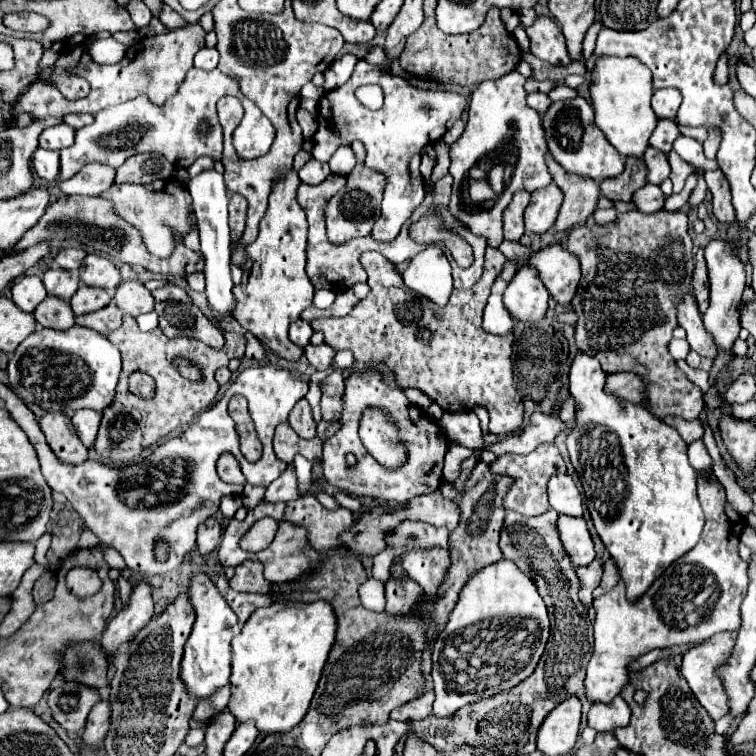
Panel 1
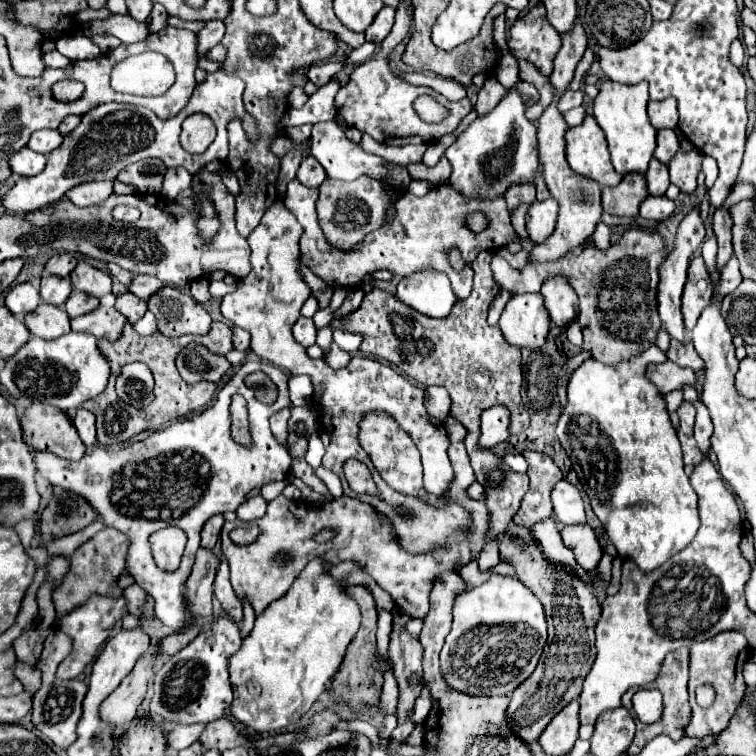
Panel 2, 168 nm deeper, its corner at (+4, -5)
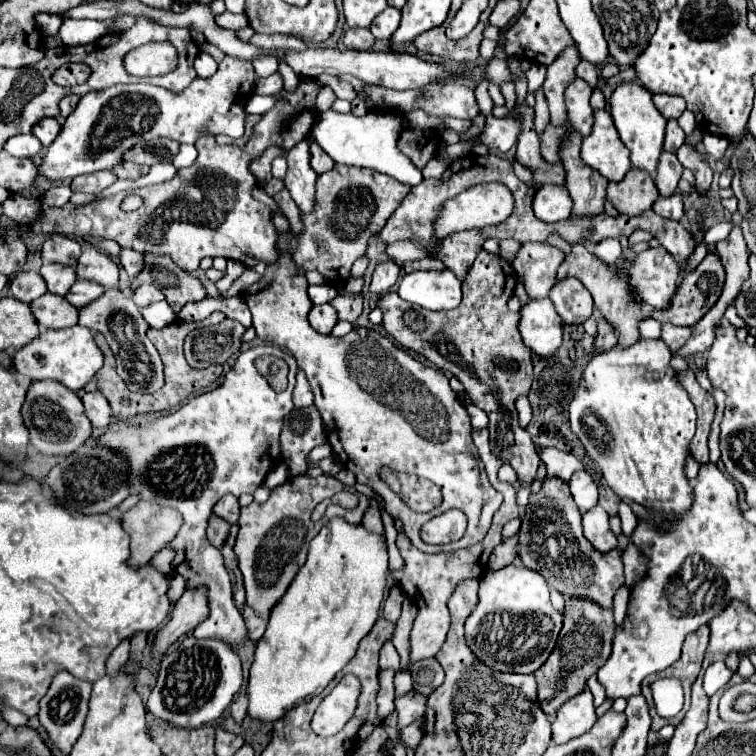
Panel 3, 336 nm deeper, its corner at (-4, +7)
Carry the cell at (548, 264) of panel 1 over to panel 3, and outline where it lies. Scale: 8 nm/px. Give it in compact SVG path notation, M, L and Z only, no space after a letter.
M576 278L556 282L550 290L550 300L566 324L580 324L594 312L590 292Z

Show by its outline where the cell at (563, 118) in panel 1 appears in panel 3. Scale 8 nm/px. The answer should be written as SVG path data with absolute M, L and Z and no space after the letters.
M594 110L594 126L582 140L582 160L612 182L620 182L630 170L628 148L616 136L612 116L606 110Z

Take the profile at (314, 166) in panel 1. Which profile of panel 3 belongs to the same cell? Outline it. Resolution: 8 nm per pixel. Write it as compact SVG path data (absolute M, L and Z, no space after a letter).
M312 142L310 144L310 166L316 174L324 174L334 168L334 160L328 154L324 154L324 150L316 142Z

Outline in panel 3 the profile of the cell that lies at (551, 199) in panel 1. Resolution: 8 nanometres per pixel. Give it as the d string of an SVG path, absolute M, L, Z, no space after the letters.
M542 186L534 194L534 214L544 222L562 222L572 214L572 198L562 186Z

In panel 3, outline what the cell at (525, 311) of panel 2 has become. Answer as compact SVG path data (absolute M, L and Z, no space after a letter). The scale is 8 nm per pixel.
M528 300L520 308L518 332L534 354L552 356L562 342L562 320L552 300Z

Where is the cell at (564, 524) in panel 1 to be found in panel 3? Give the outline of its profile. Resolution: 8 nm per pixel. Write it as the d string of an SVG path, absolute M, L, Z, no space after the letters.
M594 506L582 516L584 536L598 552L610 552L616 548L616 536L608 526L608 514L602 506Z

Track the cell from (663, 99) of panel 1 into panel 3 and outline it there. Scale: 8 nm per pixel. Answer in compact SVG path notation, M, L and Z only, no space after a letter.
M654 94L652 100L664 118L680 118L682 112L686 110L684 98L676 96L676 94Z

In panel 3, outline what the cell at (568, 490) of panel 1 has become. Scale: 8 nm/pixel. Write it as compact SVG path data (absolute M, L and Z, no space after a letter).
M584 470L574 472L568 484L570 484L572 498L574 498L580 512L588 512L592 506L596 506L598 486L596 486L596 482L592 480L592 476L588 472L584 472Z

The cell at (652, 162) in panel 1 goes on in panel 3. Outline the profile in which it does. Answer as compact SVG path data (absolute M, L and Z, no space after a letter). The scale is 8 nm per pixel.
M662 152L658 170L656 170L656 186L660 196L672 196L676 192L678 180L682 174L682 164L672 152Z

